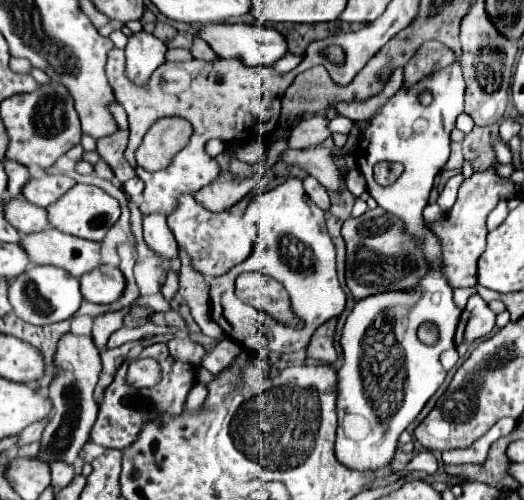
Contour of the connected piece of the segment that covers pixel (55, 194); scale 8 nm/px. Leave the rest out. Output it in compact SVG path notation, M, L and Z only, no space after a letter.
M44 175L40 179L34 177L24 185L22 195L38 207L48 207L50 203L60 199L74 183L76 181L66 175Z

